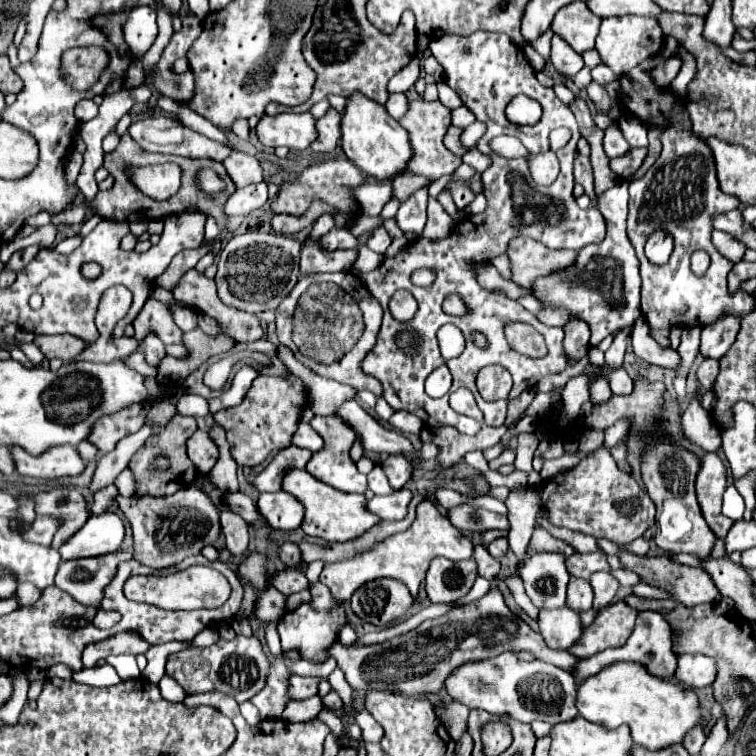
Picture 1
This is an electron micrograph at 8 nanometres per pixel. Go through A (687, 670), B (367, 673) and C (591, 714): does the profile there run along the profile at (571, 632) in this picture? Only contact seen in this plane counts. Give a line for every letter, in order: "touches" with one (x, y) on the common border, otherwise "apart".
A: apart
B: touches (548, 645)
C: apart

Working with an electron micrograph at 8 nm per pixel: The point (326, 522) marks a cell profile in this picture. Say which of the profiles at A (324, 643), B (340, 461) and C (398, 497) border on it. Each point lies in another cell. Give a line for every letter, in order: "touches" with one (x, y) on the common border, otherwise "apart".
A: apart
B: touches (331, 485)
C: touches (372, 512)

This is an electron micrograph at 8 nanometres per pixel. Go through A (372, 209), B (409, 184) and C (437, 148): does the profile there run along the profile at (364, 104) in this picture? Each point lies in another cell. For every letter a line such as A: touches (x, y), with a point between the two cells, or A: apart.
A: touches (378, 180)
B: touches (398, 173)
C: touches (409, 143)

